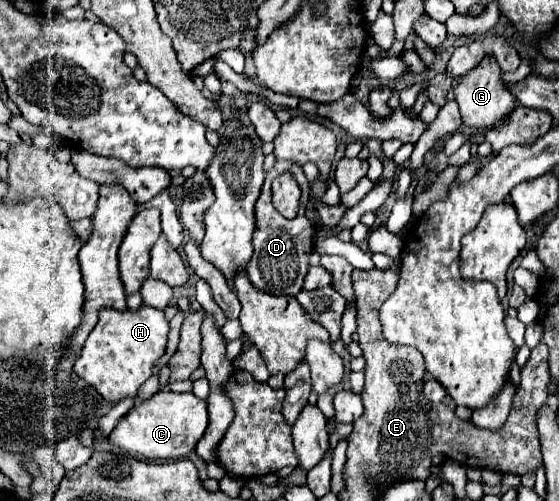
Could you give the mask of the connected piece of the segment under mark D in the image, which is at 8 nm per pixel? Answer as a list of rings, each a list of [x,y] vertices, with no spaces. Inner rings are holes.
[[[275,160],[273,168],[265,176],[265,184],[261,188],[259,202],[255,202],[257,230],[255,230],[255,238],[253,238],[253,256],[251,256],[251,262],[247,264],[247,274],[249,274],[251,284],[257,290],[269,292],[275,296],[297,296],[301,292],[303,278],[309,270],[309,254],[315,248],[315,236],[317,236],[317,226],[305,216],[307,200],[309,200],[309,182],[303,174],[303,168],[295,162]],[[283,172],[291,172],[293,178],[301,186],[301,208],[299,208],[297,218],[293,218],[293,220],[283,218],[271,202],[271,180],[275,176],[281,176]]]

